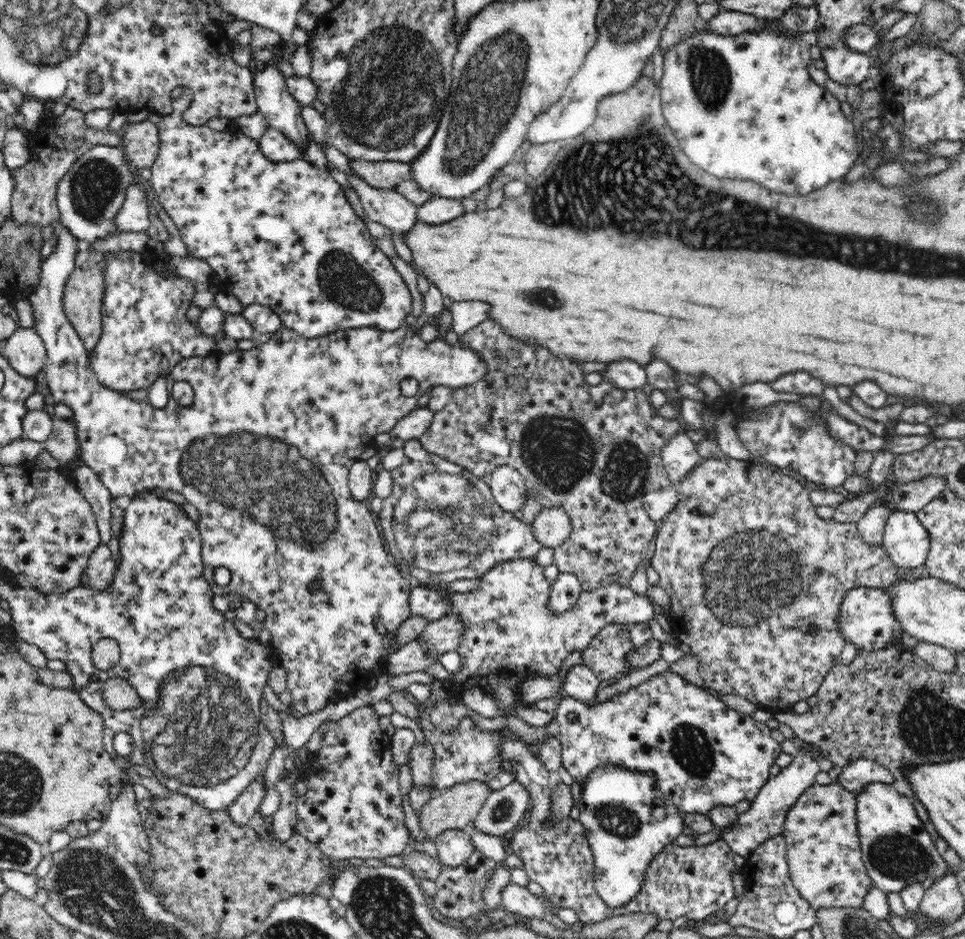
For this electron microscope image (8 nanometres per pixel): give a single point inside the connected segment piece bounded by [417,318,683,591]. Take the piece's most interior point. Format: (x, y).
(596, 459)

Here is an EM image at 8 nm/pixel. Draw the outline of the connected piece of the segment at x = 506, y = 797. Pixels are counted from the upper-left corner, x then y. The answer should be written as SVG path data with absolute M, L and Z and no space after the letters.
M513 781L500 790L491 791L471 825L480 832L508 836L516 830L518 822L527 817L531 808L530 793L524 785Z

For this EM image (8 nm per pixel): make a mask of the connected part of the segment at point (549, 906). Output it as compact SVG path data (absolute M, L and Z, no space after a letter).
M513 882L508 883L508 886L501 891L501 896L501 906L509 911L510 915L543 918L548 912L556 915L558 911L558 908L546 897L539 898L536 894L531 894L527 888L520 887Z

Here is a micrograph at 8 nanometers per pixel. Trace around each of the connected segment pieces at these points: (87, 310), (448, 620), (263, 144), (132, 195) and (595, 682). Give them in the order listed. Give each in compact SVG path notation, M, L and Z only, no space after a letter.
M84 247L75 258L74 271L70 273L63 292L63 311L72 323L86 349L91 351L102 334L102 298L104 298L103 254Z
M452 613L440 620L430 621L418 639L426 643L431 656L440 656L449 650L458 651L462 632L464 632L464 623L456 613Z
M268 126L264 134L257 140L260 150L268 160L278 162L292 162L298 158L306 158L306 152L300 151L300 147L292 143L284 133L276 128Z
M132 184L126 190L126 200L114 218L116 229L122 232L146 232L150 235L150 208L140 186Z
M578 664L572 666L566 674L566 681L561 690L568 697L593 705L597 692L603 686L600 679L594 674L588 666Z

